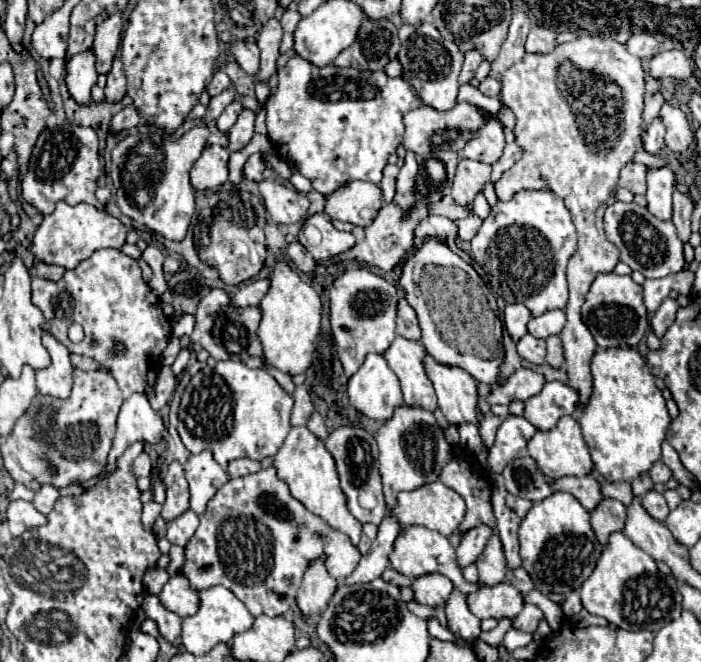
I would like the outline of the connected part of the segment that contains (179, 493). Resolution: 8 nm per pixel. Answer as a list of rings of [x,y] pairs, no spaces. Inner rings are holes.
[[[172,461],[168,473],[164,477],[166,485],[166,503],[162,505],[162,519],[170,521],[190,509],[190,493],[188,483],[184,479],[184,469],[178,461]]]

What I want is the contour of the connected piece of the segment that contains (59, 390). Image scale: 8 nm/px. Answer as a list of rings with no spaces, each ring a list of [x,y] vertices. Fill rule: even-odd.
[[[44,333],[42,343],[44,343],[44,347],[48,349],[48,353],[52,357],[52,365],[46,367],[46,369],[36,371],[38,391],[42,395],[68,399],[70,389],[72,389],[72,371],[74,371],[74,367],[70,363],[70,353],[60,341],[50,337],[48,333]]]

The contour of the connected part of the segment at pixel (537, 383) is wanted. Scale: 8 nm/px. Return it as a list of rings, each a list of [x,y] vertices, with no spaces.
[[[518,369],[512,377],[506,379],[506,383],[500,383],[496,389],[492,389],[492,393],[488,395],[488,403],[510,403],[514,399],[526,401],[538,395],[544,385],[546,379],[542,373],[536,373],[532,369]]]

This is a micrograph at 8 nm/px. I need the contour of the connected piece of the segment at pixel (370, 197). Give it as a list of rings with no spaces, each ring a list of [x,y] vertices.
[[[350,181],[326,197],[326,213],[332,219],[368,227],[382,207],[382,189],[376,183]]]

